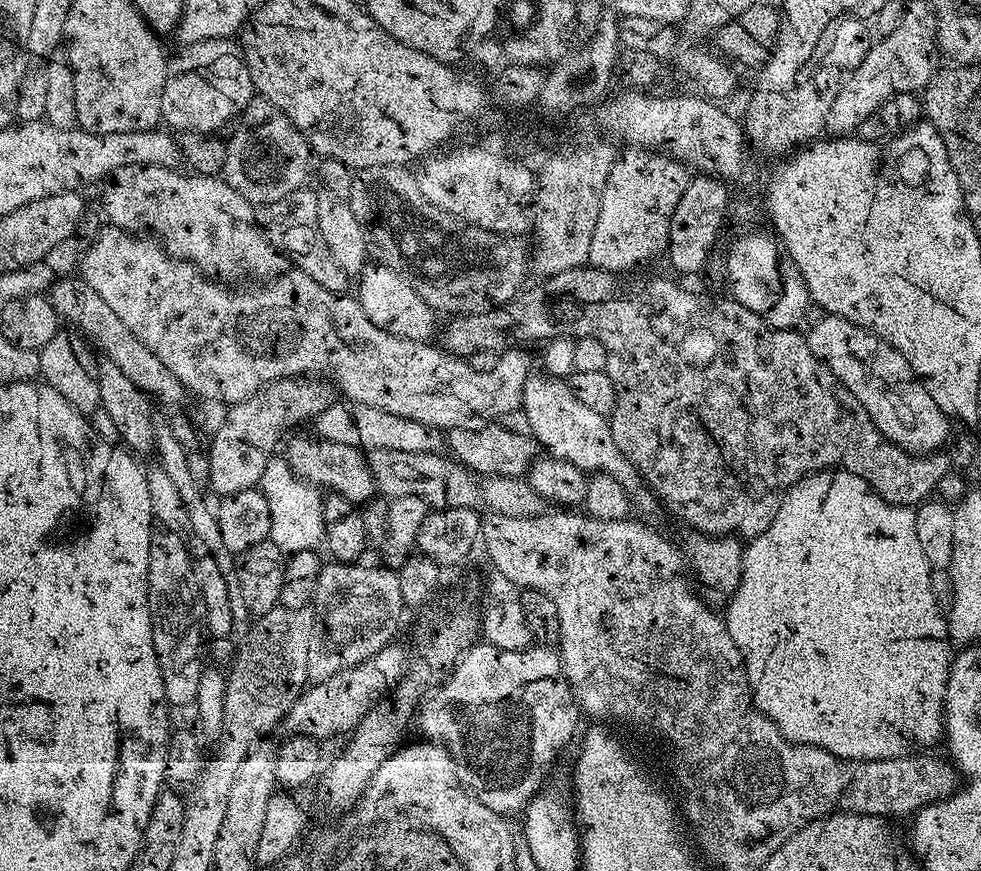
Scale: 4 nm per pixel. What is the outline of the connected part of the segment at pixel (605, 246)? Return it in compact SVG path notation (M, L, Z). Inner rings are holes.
M629 147L627 151L613 162L606 178L598 226L594 226L594 242L590 242L588 255L591 267L617 274L636 268L667 249L671 216L690 179L689 169L671 156L646 148Z

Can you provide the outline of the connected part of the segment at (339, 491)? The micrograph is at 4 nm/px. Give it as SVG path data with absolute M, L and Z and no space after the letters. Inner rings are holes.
M323 438L315 439L296 440L289 446L286 453L288 465L301 480L307 480L309 484L325 493L346 498L357 506L364 506L372 495L377 495L378 489L372 467L368 465L368 457L361 449L342 446Z

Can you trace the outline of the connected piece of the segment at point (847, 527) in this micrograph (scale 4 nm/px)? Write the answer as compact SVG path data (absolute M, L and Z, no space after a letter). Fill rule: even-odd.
M843 470L817 472L815 476L806 477L788 491L772 525L745 547L744 569L742 570L740 585L737 586L735 592L732 593L730 599L727 601L727 604L729 604L728 612L726 611L726 619L728 621L728 629L730 630L730 638L734 638L738 650L744 655L744 665L748 671L748 681L752 687L752 699L755 700L756 707L759 708L765 716L769 716L769 718L780 727L784 737L786 737L787 740L791 740L793 744L797 746L809 744L814 748L826 750L830 754L837 756L839 760L847 762L849 760L889 760L895 756L906 756L913 750L931 749L928 747L930 747L939 736L941 739L942 733L946 728L944 695L948 689L948 670L950 667L950 652L948 656L948 644L950 645L948 622L941 605L937 603L931 590L931 574L933 569L929 568L926 562L926 554L922 554L922 546L918 546L918 534L914 534L915 517L916 513L911 507L887 504L861 476L855 476L853 472L845 472Z

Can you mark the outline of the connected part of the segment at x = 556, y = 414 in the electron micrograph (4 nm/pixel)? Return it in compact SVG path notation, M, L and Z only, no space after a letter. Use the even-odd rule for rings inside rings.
M529 378L526 382L522 411L530 422L530 430L534 430L537 445L547 455L570 462L586 474L612 476L628 491L637 509L648 512L652 507L657 507L656 497L636 475L636 468L622 454L622 450L618 450L611 423L602 414L594 414L594 410L582 406L572 392L571 383L560 378L536 379Z

